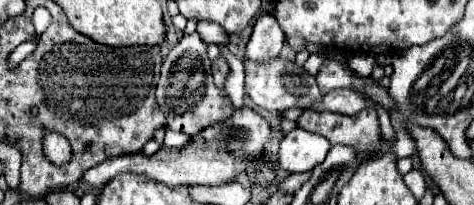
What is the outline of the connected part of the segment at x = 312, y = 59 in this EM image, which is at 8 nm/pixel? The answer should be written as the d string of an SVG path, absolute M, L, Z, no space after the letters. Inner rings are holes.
M311 54L305 62L303 69L315 76L323 63L324 55Z

